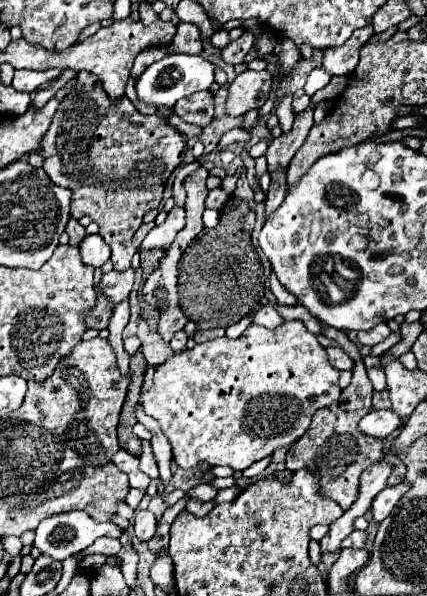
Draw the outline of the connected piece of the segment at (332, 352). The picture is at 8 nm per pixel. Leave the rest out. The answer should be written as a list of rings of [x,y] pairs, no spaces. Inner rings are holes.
[[[326,348],[326,352],[328,352],[328,358],[332,360],[332,364],[336,368],[340,368],[340,370],[352,370],[354,360],[342,348]]]

